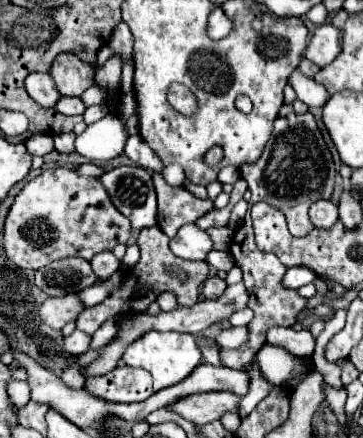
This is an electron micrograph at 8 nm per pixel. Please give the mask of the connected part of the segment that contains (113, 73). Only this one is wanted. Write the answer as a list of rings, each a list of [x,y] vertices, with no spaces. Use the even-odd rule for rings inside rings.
[[[115,55],[107,59],[101,71],[97,71],[95,83],[103,85],[105,89],[113,89],[113,87],[119,87],[119,81],[121,81],[121,59]]]

